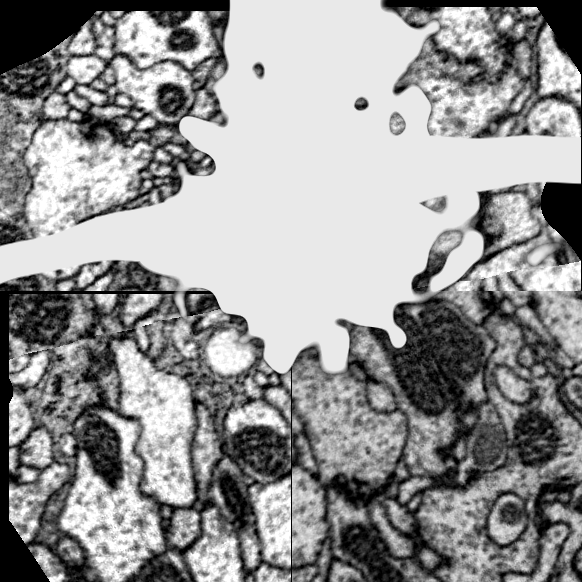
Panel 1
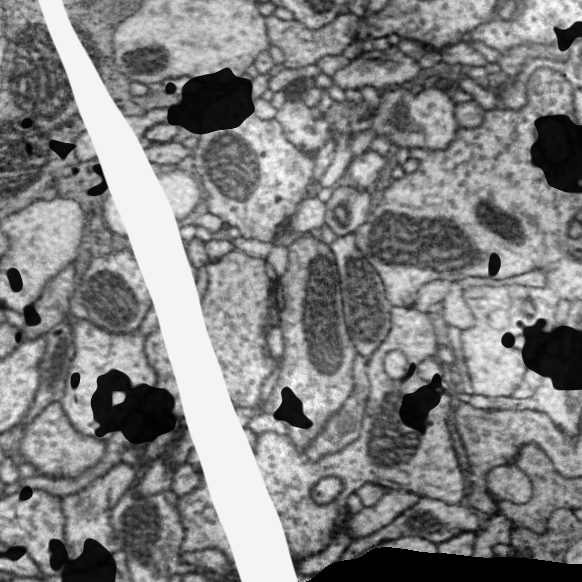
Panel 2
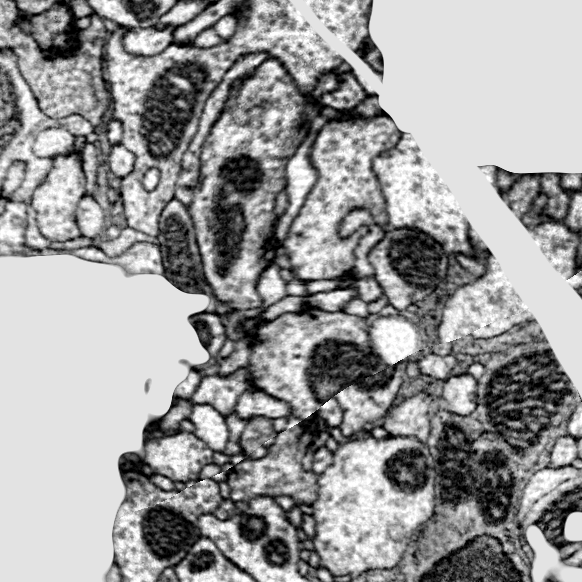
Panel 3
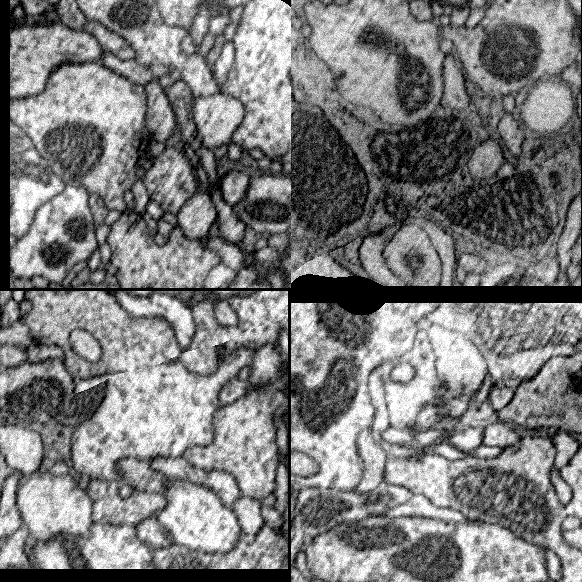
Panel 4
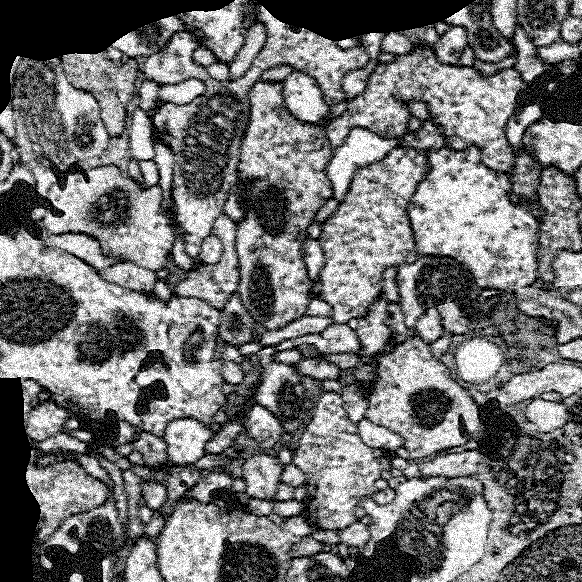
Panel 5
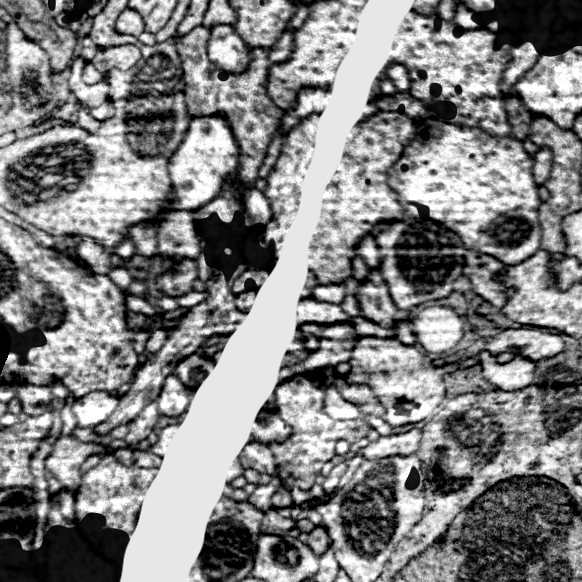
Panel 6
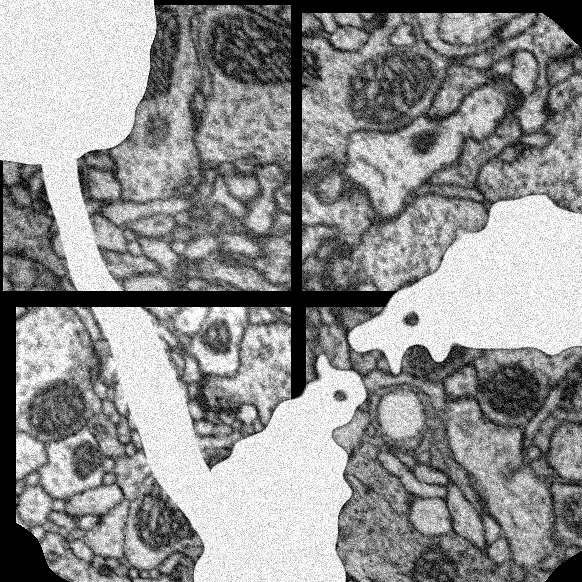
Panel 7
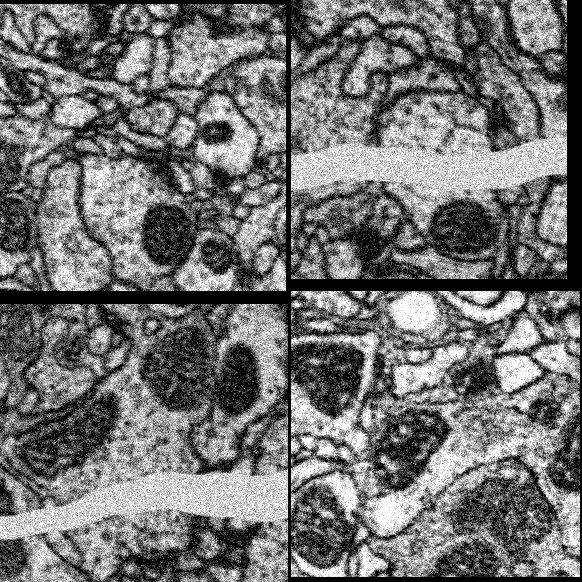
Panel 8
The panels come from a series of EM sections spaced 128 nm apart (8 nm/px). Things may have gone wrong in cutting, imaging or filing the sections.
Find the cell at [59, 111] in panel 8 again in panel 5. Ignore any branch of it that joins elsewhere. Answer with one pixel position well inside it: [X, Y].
[186, 439]

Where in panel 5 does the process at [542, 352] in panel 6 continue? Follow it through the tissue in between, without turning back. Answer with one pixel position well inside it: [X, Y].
[563, 379]

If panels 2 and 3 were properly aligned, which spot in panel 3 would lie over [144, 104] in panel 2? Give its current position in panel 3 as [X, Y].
[431, 425]

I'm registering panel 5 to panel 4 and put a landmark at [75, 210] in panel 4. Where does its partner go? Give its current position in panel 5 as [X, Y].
[304, 569]

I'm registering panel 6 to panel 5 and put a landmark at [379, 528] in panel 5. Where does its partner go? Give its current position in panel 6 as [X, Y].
[339, 499]

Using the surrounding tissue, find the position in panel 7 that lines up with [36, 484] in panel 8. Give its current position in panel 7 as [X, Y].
[203, 61]

